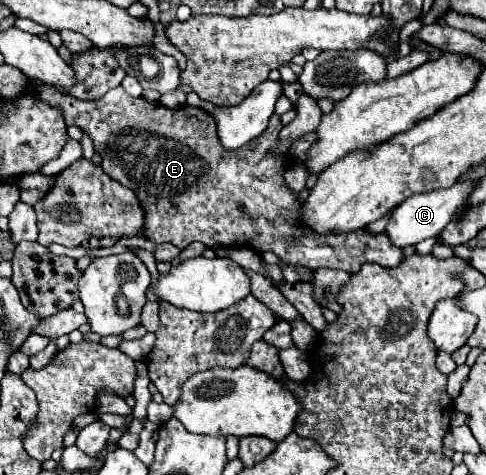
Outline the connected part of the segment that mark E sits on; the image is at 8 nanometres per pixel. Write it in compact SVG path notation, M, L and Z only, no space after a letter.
M44 87L40 97L62 109L66 125L80 127L94 141L94 151L102 157L102 171L116 179L120 185L136 191L140 207L144 207L144 237L154 243L172 243L186 249L192 241L202 241L206 247L228 245L228 247L248 247L256 253L274 251L288 265L302 265L310 269L330 267L348 273L360 271L364 263L378 263L382 267L396 267L402 261L402 251L398 251L386 237L386 233L370 235L364 229L354 233L330 233L318 235L308 227L298 223L300 205L298 195L294 195L284 183L286 157L272 155L270 149L278 143L278 133L282 129L280 117L274 113L270 117L270 127L264 135L256 137L256 145L244 145L238 151L224 151L216 135L216 123L210 113L196 107L168 109L160 101L148 101L144 97L132 99L122 87L108 91L98 101L80 101L70 95L60 95L52 87Z

